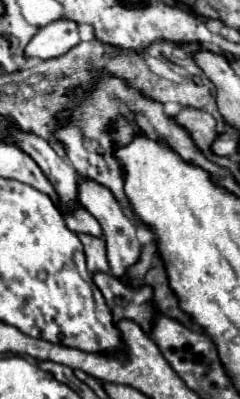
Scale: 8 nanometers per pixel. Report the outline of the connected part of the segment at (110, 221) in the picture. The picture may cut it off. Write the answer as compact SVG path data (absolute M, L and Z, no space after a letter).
M80 179L78 193L80 193L82 207L86 211L90 211L98 219L98 223L102 225L104 241L106 241L106 249L108 249L108 263L110 263L112 275L118 277L120 281L128 283L126 273L132 267L132 263L136 263L136 259L140 259L140 243L136 239L136 223L132 221L132 217L128 217L124 213L122 205L114 199L114 195L104 185L98 185L98 183L88 181L88 179Z

